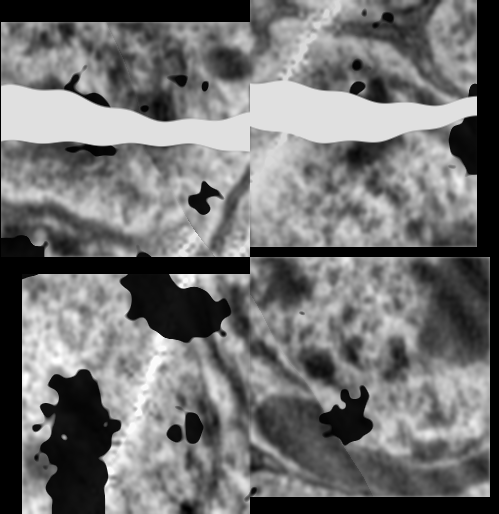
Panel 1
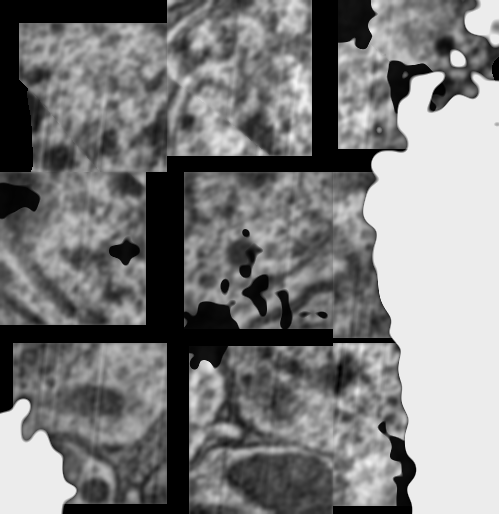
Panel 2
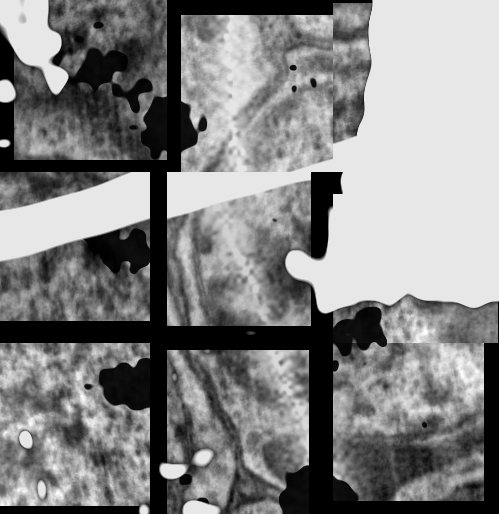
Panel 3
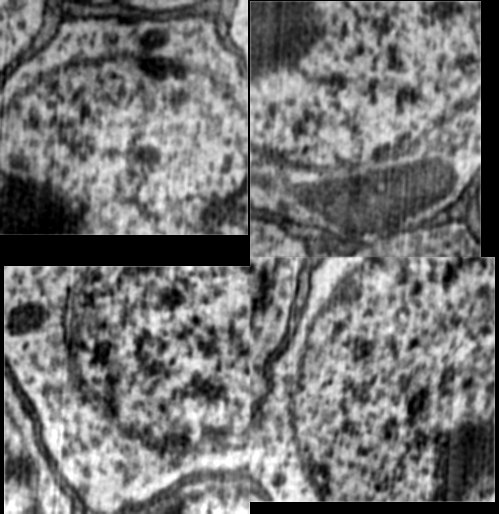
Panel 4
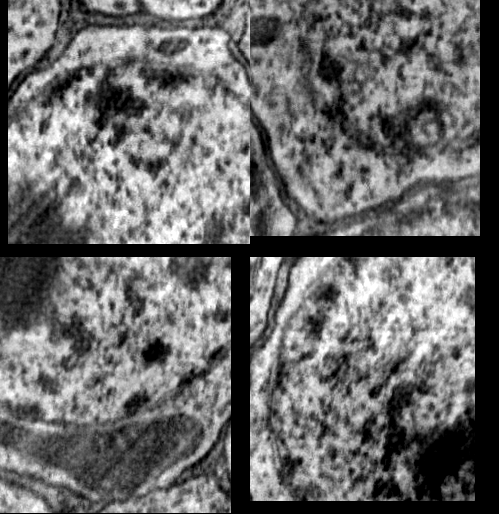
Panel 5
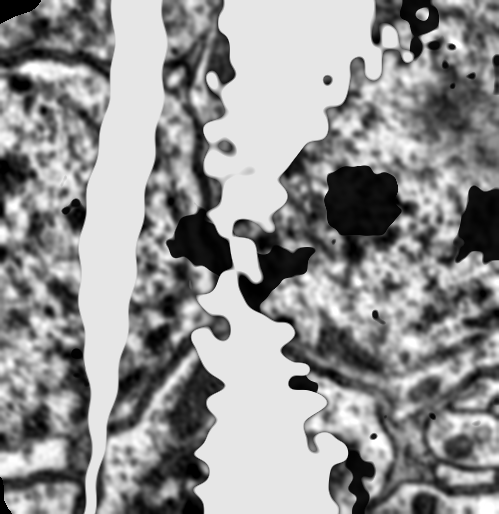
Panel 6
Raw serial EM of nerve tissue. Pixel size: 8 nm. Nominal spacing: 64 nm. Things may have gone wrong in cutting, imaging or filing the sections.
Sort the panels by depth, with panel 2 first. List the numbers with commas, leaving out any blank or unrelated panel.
2, 6, 3, 1, 5, 4

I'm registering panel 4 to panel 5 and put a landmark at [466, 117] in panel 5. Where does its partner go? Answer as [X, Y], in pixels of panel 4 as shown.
[239, 404]

